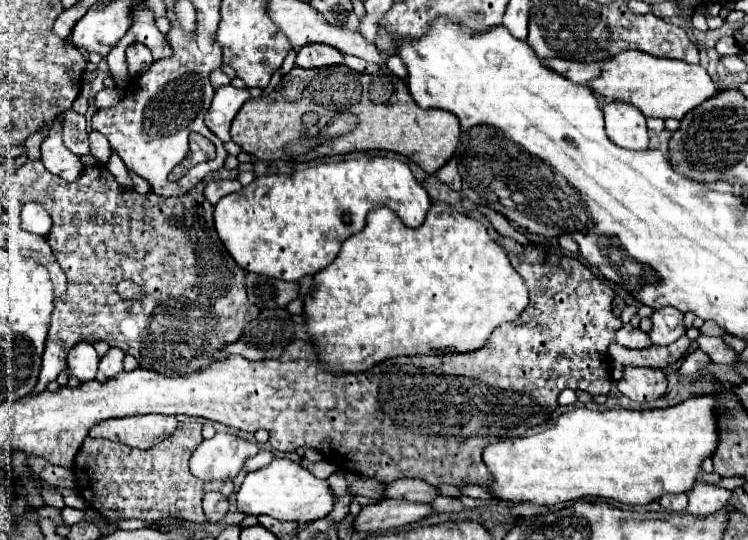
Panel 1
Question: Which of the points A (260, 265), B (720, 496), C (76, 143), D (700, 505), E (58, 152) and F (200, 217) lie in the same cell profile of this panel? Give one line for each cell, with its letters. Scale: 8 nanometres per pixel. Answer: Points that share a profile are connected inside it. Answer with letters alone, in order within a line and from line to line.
A
B D
C
E
F

